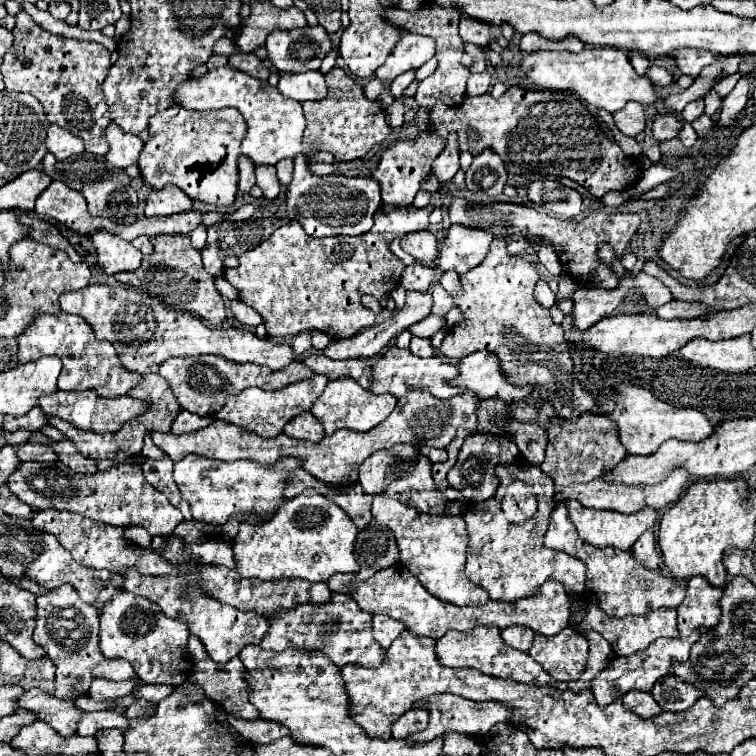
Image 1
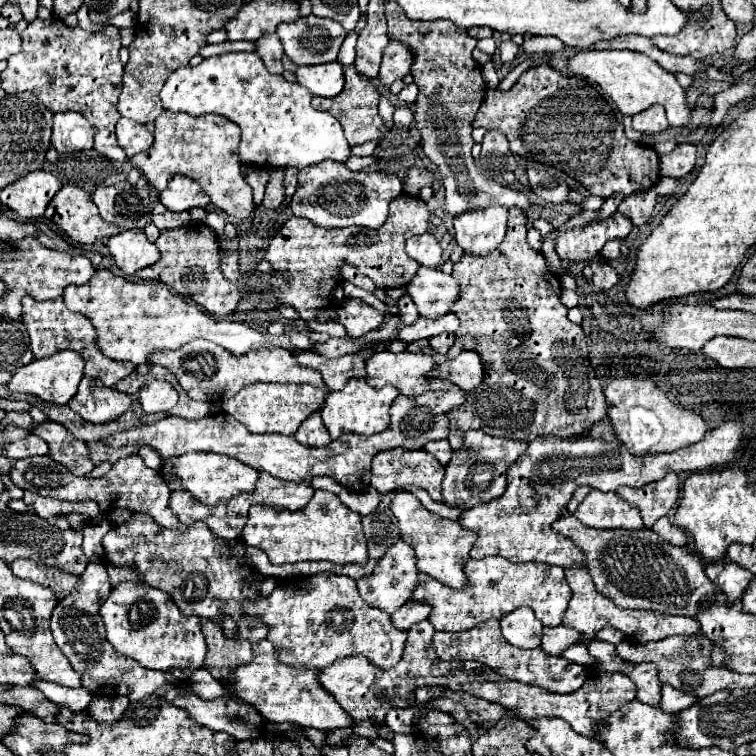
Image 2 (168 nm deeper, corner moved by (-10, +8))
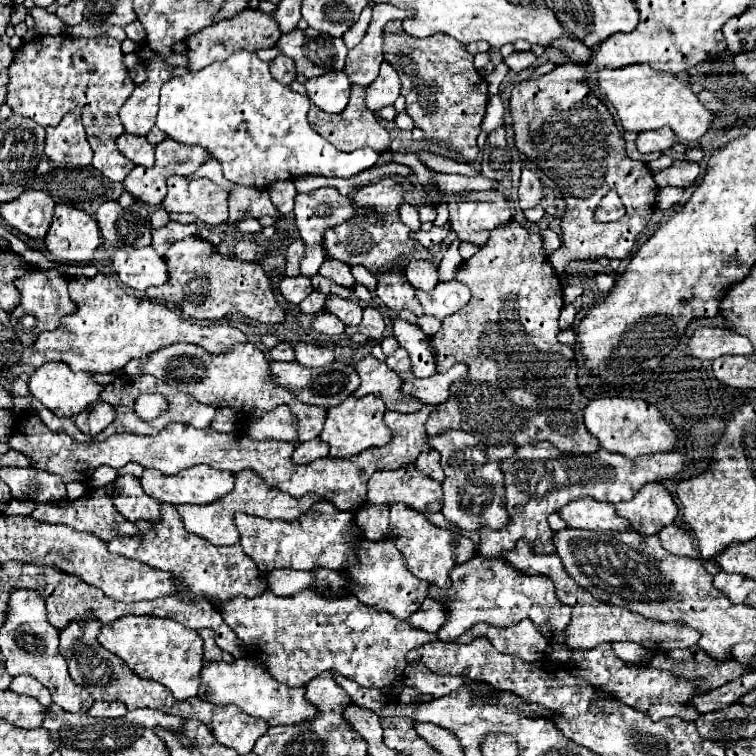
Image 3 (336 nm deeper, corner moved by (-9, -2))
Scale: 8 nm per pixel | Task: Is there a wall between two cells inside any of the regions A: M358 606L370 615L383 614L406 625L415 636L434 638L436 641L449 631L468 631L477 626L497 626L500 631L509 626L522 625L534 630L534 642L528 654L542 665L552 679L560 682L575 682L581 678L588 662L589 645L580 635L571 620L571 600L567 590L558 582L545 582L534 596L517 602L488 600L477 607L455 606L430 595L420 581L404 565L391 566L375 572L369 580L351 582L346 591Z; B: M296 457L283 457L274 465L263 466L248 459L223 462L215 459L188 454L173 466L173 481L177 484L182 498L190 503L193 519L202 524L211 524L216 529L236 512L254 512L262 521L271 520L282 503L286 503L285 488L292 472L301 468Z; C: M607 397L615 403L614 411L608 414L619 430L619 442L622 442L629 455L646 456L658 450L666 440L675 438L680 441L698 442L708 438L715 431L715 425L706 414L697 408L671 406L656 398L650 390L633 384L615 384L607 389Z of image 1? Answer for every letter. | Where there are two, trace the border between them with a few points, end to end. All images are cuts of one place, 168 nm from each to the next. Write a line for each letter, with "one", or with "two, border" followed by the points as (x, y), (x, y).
A: two, border (571, 624), (566, 625), (553, 635), (535, 633)
B: one
C: one

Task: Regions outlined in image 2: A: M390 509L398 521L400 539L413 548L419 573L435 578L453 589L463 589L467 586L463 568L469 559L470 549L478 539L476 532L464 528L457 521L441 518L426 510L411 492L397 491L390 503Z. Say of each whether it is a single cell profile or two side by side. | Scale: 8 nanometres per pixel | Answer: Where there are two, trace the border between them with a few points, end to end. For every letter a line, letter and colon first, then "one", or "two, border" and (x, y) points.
A: one

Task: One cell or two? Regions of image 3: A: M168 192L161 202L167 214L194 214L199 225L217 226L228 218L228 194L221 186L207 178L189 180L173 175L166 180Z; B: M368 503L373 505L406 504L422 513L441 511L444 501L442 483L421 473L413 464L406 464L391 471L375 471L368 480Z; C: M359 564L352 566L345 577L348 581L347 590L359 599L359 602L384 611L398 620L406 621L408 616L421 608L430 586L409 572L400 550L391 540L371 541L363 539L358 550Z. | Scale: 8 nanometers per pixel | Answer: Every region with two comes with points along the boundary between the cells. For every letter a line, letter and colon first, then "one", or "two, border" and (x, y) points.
A: one
B: one
C: one

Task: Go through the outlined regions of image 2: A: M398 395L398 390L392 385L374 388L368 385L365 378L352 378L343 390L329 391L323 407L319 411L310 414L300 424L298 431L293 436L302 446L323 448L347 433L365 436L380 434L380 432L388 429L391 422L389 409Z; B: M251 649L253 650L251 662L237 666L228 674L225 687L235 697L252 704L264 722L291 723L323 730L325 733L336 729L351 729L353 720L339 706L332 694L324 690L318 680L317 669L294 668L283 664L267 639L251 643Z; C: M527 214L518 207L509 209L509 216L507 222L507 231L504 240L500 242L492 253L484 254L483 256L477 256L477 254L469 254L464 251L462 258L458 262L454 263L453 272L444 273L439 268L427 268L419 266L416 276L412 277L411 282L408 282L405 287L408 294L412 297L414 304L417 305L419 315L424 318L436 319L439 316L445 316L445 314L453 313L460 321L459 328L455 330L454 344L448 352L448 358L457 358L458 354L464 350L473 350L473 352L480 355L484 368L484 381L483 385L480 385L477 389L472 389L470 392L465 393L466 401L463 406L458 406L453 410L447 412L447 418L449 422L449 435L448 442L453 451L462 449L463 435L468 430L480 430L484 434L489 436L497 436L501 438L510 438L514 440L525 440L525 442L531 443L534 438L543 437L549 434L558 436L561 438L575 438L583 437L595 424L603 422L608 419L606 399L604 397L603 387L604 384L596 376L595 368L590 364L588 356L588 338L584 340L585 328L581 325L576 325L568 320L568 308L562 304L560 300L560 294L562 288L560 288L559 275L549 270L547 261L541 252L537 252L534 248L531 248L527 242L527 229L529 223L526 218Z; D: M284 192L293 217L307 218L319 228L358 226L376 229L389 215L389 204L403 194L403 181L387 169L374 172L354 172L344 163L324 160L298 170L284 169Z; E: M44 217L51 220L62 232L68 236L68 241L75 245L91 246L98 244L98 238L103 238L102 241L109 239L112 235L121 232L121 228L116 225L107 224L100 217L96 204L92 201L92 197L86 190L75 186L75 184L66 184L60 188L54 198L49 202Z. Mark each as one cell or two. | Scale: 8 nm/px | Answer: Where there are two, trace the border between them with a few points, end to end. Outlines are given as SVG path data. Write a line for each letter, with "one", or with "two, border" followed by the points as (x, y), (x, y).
A: two, border (319, 411), (323, 425), (332, 441)
B: one
C: two, border (451, 273), (450, 275), (460, 286), (458, 296), (452, 303), (451, 312)
D: two, border (299, 171), (296, 174), (294, 193), (289, 199)
E: one

